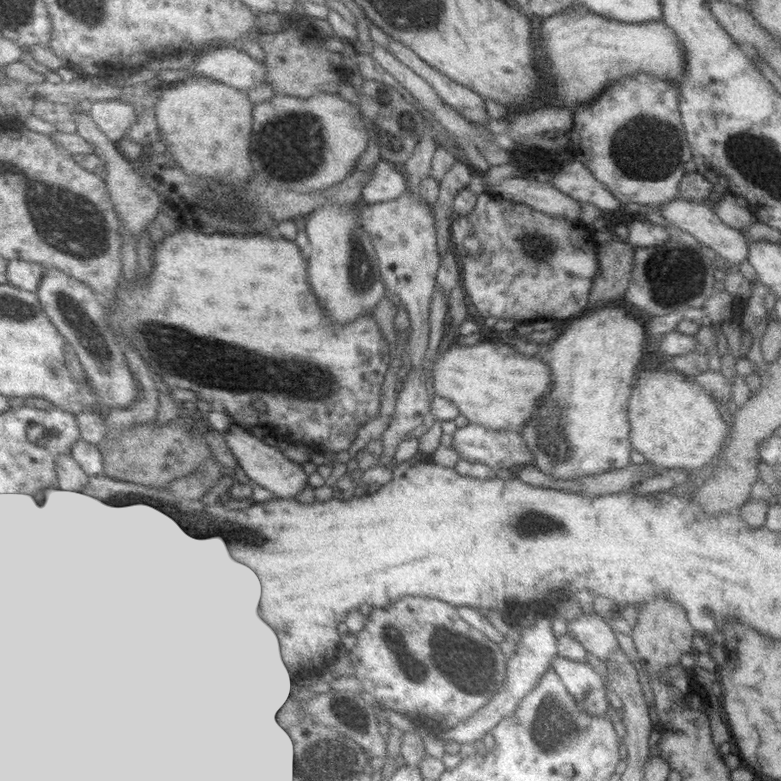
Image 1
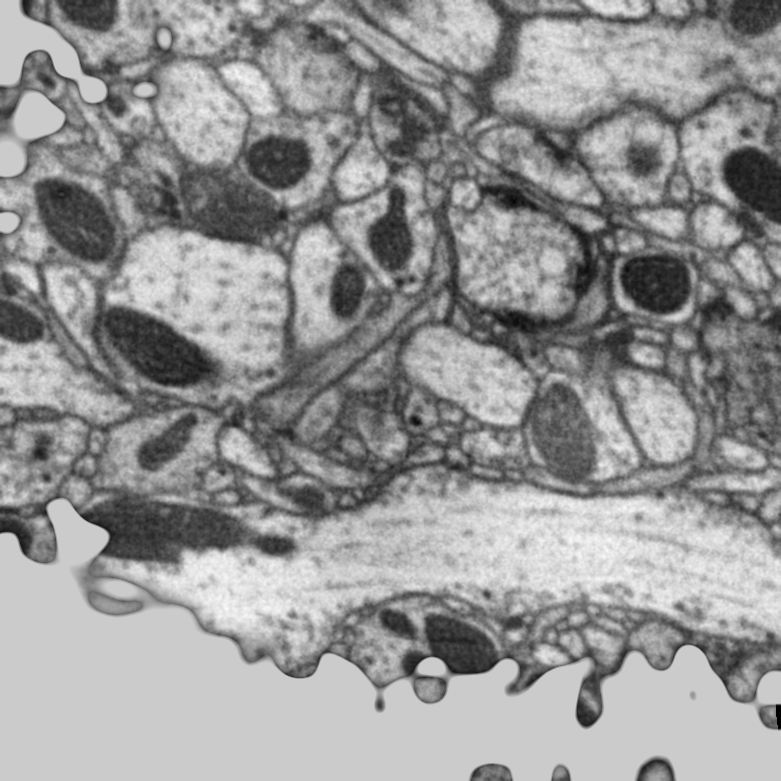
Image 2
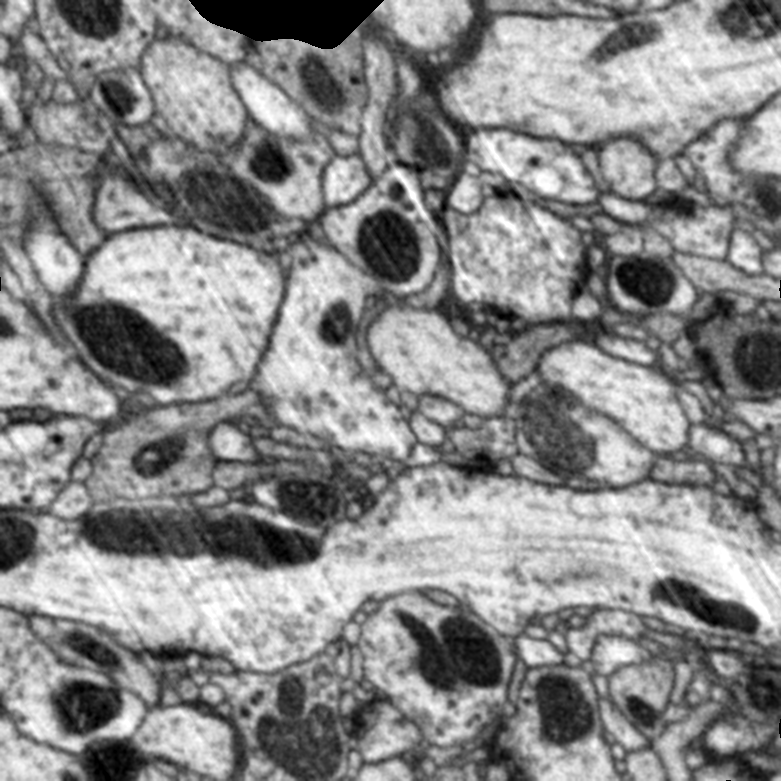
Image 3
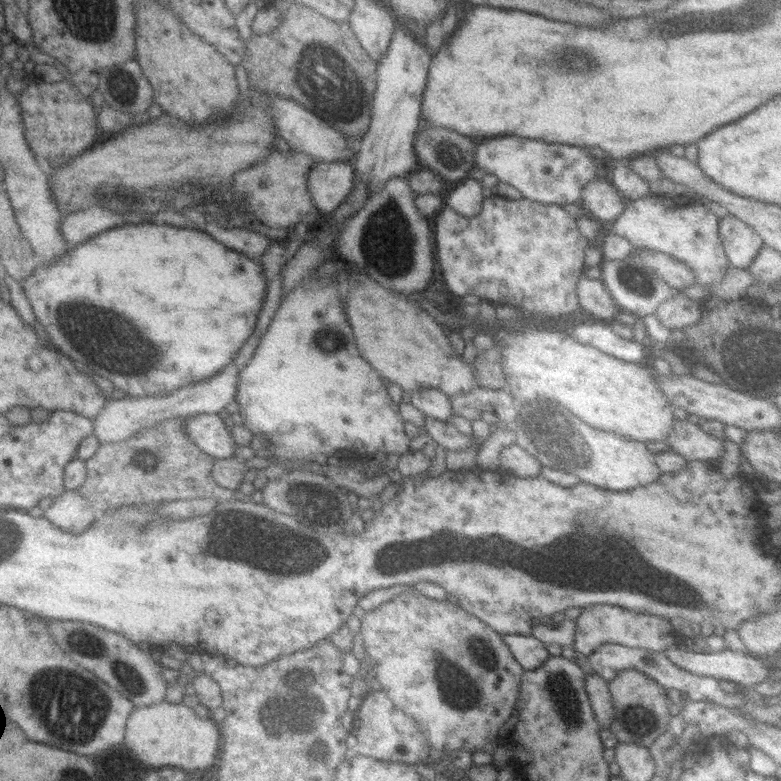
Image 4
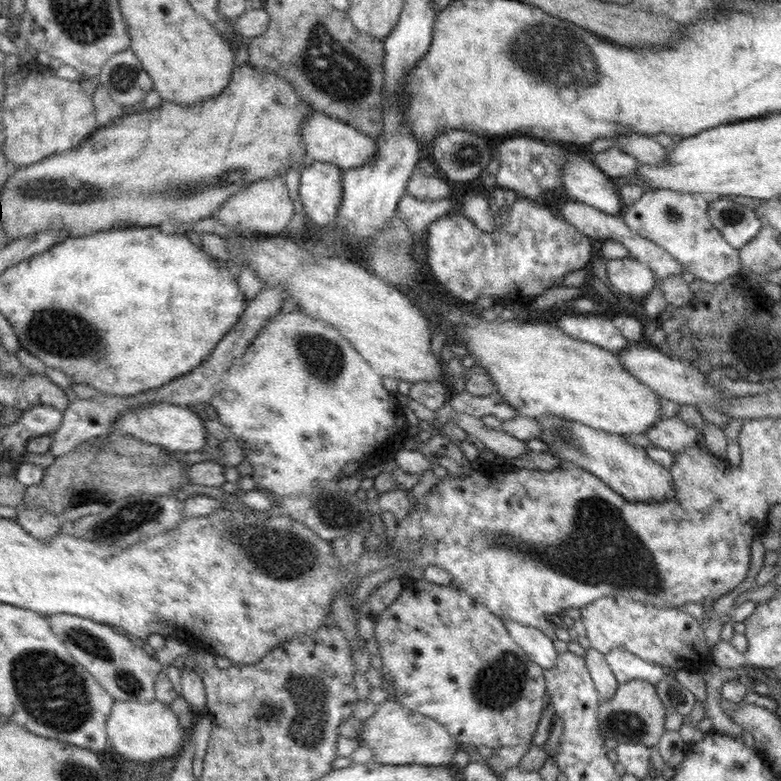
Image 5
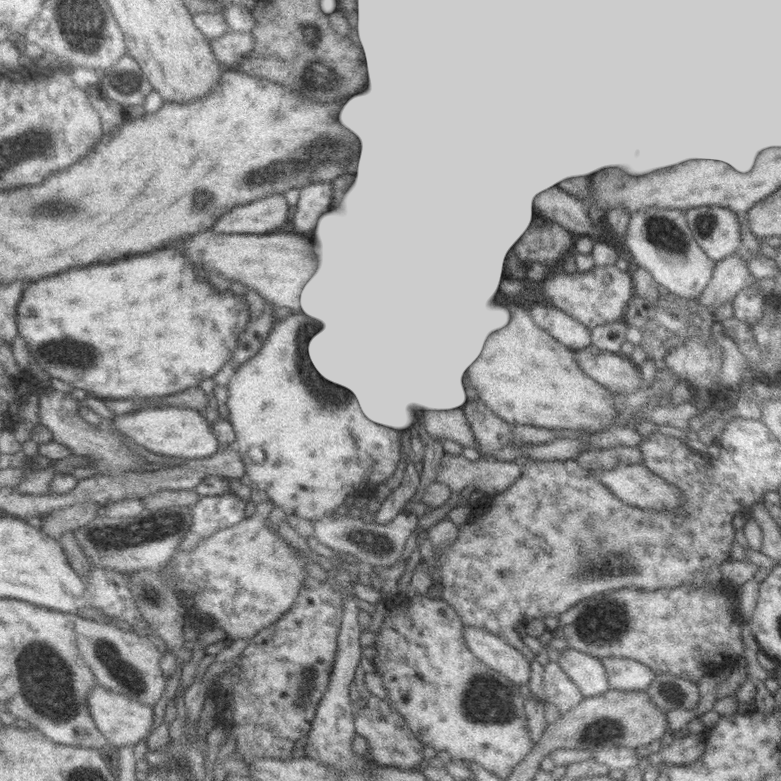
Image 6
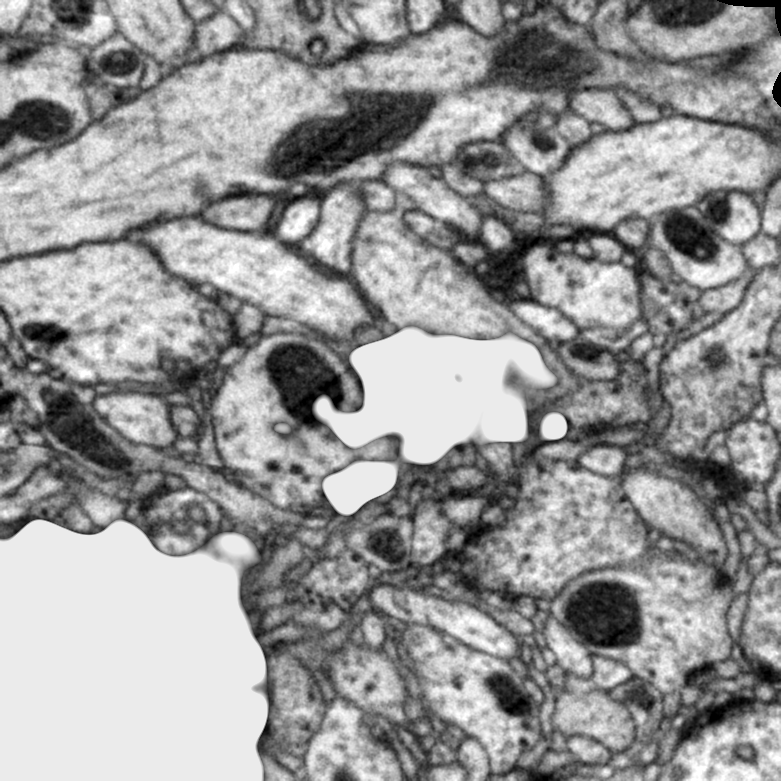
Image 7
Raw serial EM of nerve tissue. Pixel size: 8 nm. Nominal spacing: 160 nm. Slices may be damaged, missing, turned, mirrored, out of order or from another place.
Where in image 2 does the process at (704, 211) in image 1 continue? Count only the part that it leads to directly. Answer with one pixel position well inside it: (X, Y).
(671, 222)

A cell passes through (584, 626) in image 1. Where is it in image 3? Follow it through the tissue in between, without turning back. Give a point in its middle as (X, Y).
(609, 653)

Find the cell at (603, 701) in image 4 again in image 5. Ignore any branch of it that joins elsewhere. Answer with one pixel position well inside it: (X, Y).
(604, 682)

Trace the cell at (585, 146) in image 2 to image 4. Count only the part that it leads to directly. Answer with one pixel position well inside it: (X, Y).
(630, 186)

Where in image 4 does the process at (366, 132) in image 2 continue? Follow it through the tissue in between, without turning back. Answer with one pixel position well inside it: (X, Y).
(329, 184)

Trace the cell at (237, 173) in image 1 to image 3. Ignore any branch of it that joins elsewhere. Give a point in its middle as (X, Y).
(193, 92)

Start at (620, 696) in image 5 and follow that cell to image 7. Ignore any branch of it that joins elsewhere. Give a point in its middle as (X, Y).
(594, 715)

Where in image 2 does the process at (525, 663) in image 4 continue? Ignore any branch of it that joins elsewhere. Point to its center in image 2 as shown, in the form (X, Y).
(551, 656)

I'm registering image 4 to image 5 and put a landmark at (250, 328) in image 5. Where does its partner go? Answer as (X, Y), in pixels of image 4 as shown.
(255, 327)

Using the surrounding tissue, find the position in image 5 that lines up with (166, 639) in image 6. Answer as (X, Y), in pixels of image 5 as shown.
(159, 645)

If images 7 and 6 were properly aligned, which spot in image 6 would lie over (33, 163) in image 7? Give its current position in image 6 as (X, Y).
(42, 183)

